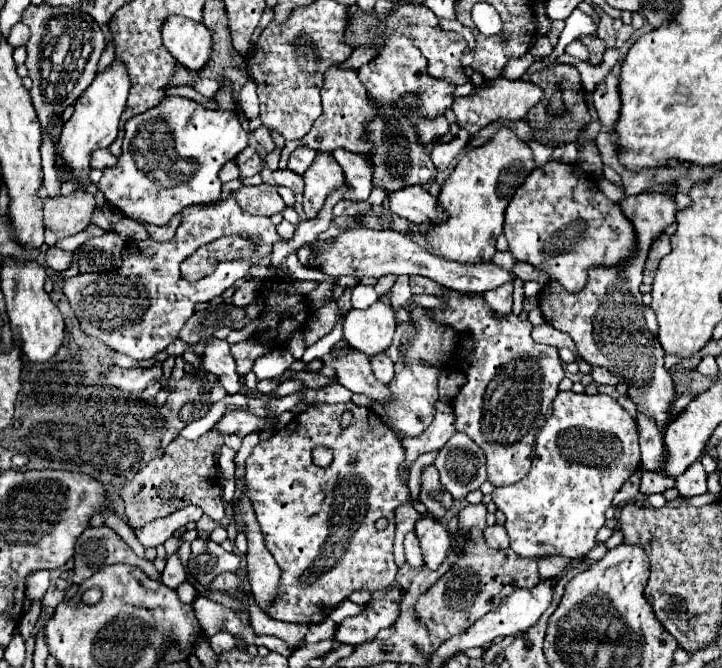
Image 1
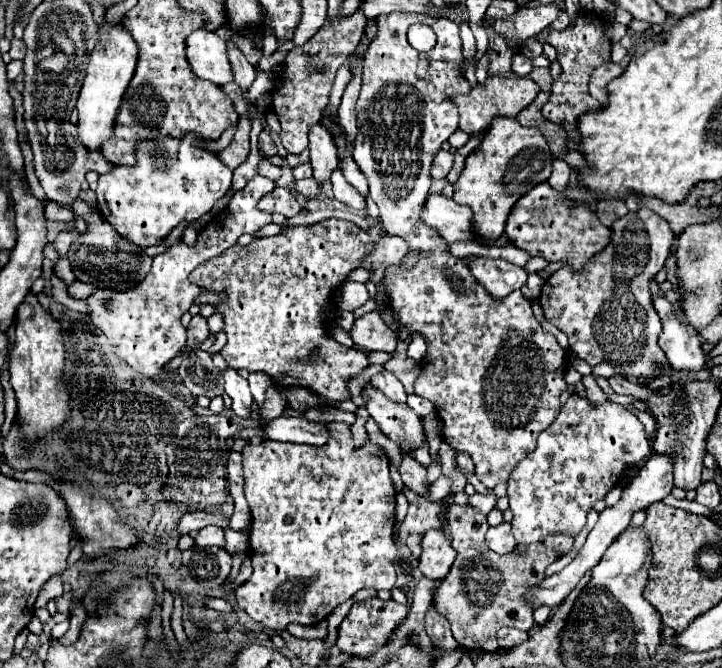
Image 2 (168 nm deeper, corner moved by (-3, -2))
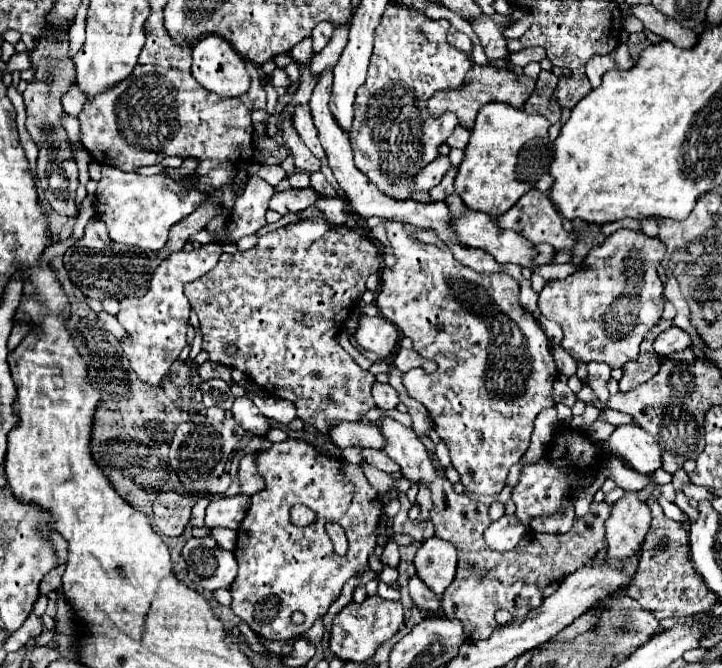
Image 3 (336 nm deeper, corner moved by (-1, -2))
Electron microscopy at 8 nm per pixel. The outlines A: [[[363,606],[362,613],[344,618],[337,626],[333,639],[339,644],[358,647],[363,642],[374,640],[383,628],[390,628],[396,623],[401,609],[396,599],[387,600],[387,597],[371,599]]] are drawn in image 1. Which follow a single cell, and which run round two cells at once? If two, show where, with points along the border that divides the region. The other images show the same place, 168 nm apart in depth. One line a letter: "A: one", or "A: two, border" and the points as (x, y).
A: one

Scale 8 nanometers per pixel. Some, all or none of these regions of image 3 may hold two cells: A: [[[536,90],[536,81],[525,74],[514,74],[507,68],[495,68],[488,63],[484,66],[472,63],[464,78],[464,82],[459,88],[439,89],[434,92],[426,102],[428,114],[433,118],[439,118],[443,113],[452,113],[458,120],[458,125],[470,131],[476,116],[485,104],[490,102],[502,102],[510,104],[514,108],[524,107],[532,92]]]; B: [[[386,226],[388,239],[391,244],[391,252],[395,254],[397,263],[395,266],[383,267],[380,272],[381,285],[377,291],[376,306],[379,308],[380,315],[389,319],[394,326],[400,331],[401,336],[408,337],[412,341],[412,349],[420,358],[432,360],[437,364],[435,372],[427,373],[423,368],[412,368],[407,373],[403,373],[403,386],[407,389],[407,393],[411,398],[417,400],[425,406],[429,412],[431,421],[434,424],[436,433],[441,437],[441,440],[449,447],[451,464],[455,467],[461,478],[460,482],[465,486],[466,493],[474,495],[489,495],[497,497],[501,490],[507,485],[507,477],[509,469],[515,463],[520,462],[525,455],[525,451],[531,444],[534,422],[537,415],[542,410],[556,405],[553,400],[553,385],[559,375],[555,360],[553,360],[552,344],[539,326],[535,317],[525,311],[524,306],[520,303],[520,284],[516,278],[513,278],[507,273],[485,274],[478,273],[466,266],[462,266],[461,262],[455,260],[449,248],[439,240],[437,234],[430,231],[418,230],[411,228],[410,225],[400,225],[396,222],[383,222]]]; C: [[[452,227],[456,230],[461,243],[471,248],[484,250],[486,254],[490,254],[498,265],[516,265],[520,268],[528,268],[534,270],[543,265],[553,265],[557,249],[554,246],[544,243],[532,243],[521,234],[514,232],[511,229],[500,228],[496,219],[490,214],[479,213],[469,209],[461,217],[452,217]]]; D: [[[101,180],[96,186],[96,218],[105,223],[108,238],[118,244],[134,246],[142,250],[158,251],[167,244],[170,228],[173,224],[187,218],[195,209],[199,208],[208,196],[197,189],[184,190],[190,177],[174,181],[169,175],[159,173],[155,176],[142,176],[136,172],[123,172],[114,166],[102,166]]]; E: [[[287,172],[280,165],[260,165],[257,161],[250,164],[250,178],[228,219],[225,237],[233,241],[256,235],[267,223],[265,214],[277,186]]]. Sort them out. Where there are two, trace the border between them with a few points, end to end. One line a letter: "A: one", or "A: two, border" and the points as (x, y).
A: one
B: one
C: one
D: one
E: two, border (250, 175), (256, 173), (274, 187)

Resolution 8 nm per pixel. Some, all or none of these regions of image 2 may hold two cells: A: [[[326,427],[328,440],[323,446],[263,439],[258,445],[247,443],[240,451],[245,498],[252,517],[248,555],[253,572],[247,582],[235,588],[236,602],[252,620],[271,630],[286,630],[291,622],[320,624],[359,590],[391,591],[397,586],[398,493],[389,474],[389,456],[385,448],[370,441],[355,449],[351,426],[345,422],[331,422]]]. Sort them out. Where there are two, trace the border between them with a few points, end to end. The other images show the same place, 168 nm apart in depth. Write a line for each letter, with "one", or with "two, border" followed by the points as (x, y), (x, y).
A: one

